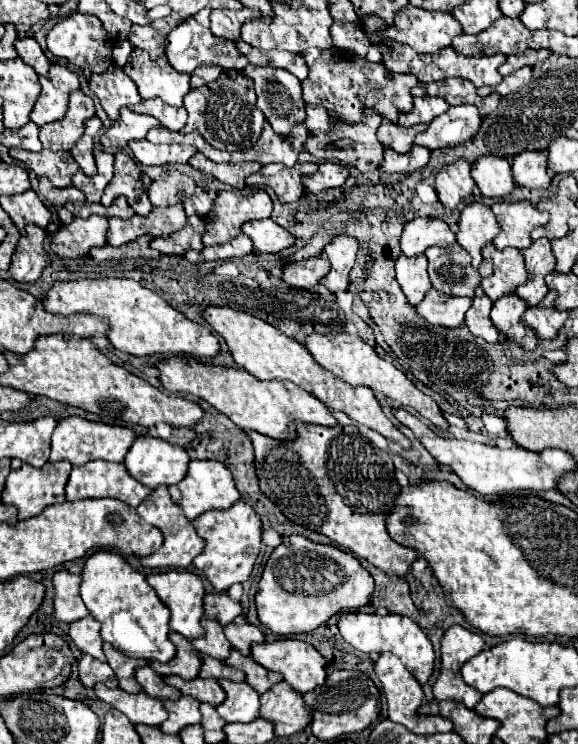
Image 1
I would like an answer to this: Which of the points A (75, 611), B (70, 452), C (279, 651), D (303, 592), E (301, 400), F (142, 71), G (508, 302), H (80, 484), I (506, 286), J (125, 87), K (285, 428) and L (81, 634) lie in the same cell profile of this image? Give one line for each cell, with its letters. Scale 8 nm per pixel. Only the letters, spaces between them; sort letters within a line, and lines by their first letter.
A
B
C
D
E K
F
G
H
I
J
L

